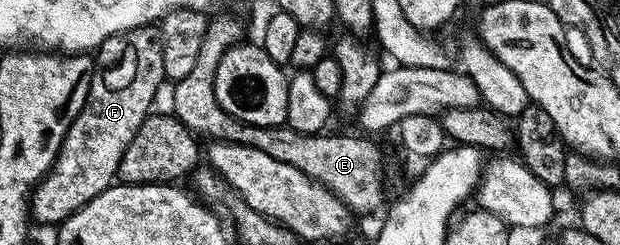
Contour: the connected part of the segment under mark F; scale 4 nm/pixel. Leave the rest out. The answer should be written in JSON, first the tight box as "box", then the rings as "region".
{"box":[30,27,164,226],"region":[[[157,27],[129,29],[108,38],[96,49],[96,67],[86,95],[86,105],[72,122],[53,168],[30,197],[30,215],[42,224],[58,226],[72,213],[115,183],[124,150],[136,130],[151,115],[158,87],[164,84],[162,33]]]}

